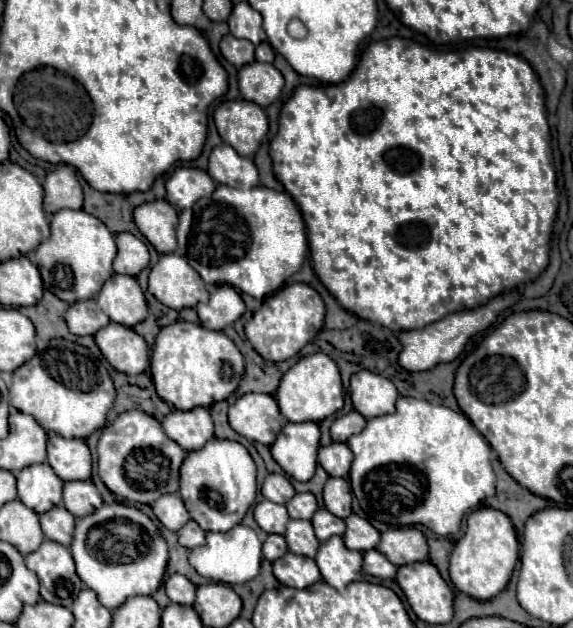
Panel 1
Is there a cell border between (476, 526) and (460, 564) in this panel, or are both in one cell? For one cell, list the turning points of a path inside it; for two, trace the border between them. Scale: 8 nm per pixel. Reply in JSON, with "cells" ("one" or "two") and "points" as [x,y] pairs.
{"cells":"one","points":[[465,545]]}

